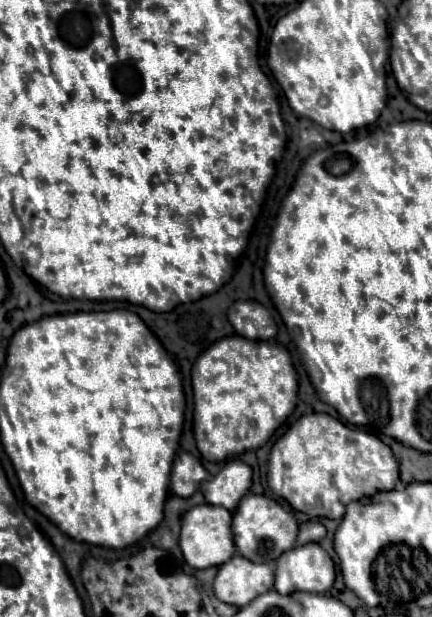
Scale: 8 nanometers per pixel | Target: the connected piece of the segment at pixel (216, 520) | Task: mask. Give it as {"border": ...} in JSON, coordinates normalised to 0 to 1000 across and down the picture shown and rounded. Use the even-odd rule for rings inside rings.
{"border":[[[456,818],[442,828],[424,835],[419,844],[419,867],[414,867],[414,887],[424,893],[424,903],[442,922],[479,922],[479,919],[507,919],[530,903],[544,900],[539,883],[539,864],[535,864],[539,835],[521,822],[498,818]]]}

